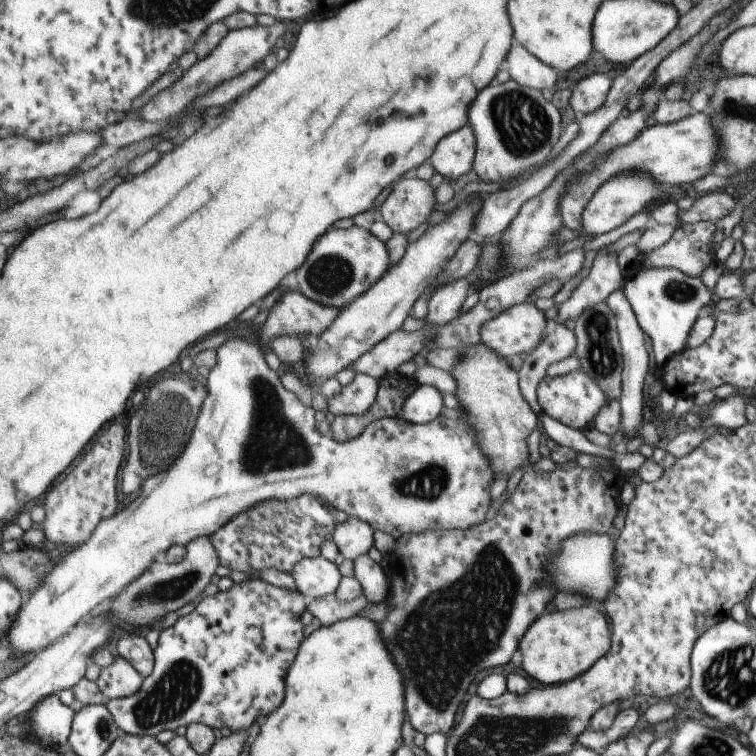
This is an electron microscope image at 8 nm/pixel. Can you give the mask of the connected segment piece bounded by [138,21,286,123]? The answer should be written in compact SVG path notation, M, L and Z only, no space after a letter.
M276 21L273 26L255 25L242 29L230 30L228 35L211 51L209 56L198 60L194 67L184 72L184 75L172 84L171 88L166 88L162 92L156 94L154 100L150 100L146 106L140 110L139 117L144 121L158 123L166 121L166 116L172 118L178 112L182 112L192 100L194 96L205 94L207 91L213 90L223 81L228 81L233 77L242 75L250 68L261 66L264 58L272 52L279 38L285 36L286 26L282 21Z

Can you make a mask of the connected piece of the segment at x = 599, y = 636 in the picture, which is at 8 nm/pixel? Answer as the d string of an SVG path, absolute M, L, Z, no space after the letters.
M585 605L584 607L571 607L567 610L552 610L548 612L548 614L544 614L544 616L540 616L538 619L535 620L535 622L527 629L527 632L523 635L523 638L520 640L519 643L519 651L518 651L518 657L521 658L521 662L518 662L522 669L524 669L524 672L526 672L526 675L530 676L530 678L534 678L536 682L540 682L540 684L544 684L546 686L553 686L553 685L560 685L566 682L569 682L570 680L573 680L574 678L577 678L578 676L581 676L584 674L584 672L587 672L602 656L605 656L608 653L608 650L611 648L611 634L610 630L608 630L607 622L604 618L604 614L598 612L594 606L588 606Z

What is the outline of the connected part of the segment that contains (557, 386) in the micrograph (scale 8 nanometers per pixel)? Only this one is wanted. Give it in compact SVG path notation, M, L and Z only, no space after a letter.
M581 369L564 376L550 378L546 376L537 389L537 400L541 411L548 417L562 422L572 429L584 429L591 426L593 418L608 400L597 382Z

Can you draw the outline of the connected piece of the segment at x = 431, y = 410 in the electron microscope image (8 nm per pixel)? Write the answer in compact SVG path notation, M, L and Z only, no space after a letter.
M420 385L404 402L401 416L407 422L427 424L442 414L443 395L434 387Z

